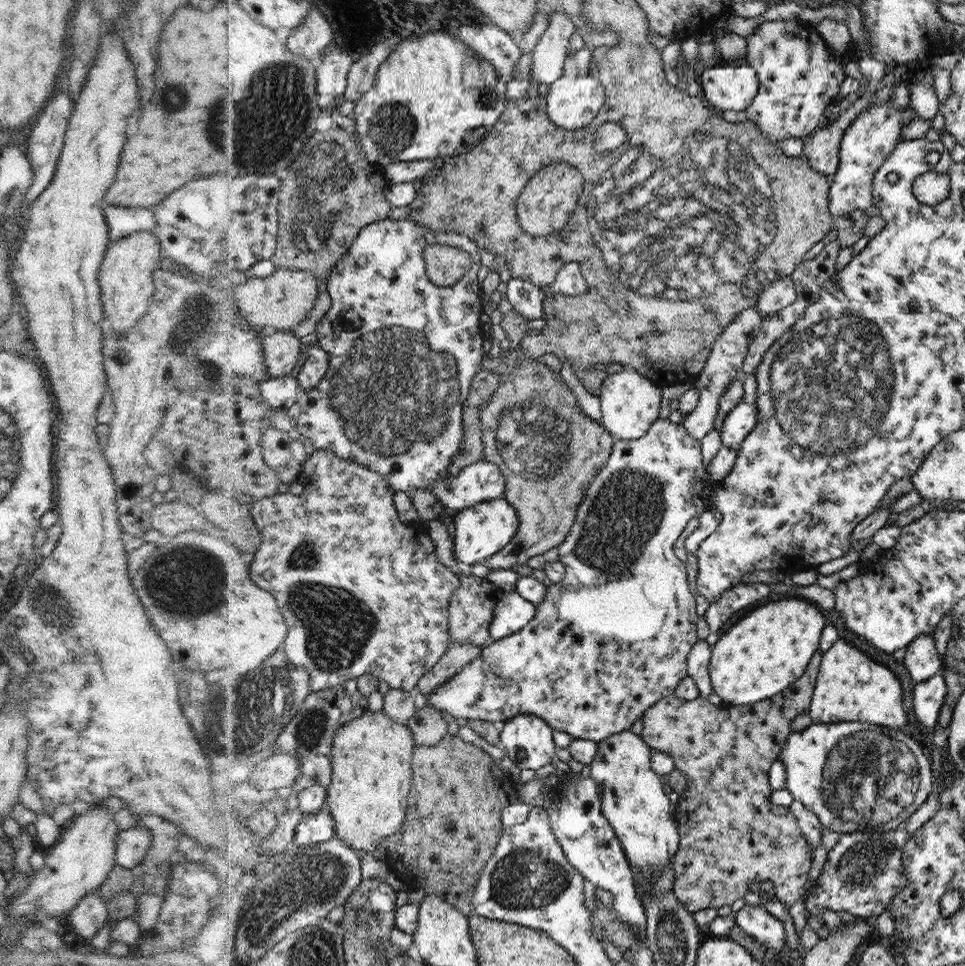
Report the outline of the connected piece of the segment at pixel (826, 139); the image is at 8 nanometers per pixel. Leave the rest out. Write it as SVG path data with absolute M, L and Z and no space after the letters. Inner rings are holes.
M864 93L849 108L843 110L833 123L826 125L824 128L819 128L818 131L812 131L811 135L803 138L803 156L810 161L811 167L814 168L816 172L822 172L827 177L830 177L838 171L840 164L840 146L843 136L847 128L855 122L859 114L874 99L874 95L875 93Z

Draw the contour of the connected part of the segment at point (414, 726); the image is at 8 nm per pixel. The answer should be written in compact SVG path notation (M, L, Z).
M430 707L420 709L412 719L409 727L414 731L418 746L427 745L435 748L448 736L448 716L439 709Z

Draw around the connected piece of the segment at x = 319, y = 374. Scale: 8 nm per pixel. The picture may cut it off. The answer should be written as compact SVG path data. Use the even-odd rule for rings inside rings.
M315 343L310 345L309 354L303 367L297 371L302 393L310 392L320 386L331 370L331 353L327 349Z

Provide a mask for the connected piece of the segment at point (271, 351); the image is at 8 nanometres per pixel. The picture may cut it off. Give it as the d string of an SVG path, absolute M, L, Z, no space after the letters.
M292 330L278 331L264 339L264 367L271 378L289 375L296 370L302 354L301 339Z

